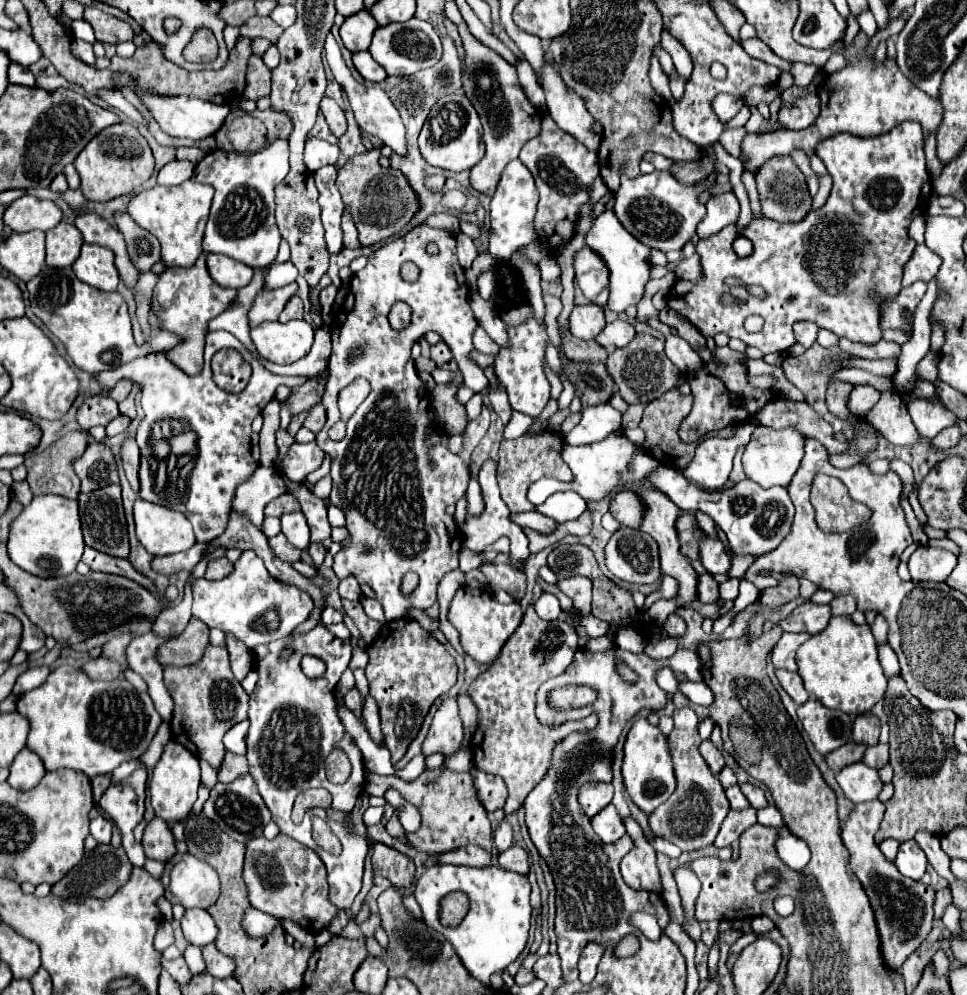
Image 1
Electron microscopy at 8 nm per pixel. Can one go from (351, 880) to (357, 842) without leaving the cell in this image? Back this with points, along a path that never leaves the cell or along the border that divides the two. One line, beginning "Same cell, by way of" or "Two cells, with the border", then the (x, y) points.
Same cell, by way of (351, 861)

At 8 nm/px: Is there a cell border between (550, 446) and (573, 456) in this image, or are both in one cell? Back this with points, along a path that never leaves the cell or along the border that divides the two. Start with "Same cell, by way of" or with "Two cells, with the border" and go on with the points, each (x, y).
Two cells, with the border (536, 506), (527, 497), (529, 487), (535, 481), (542, 478), (555, 478), (562, 482), (573, 482), (573, 472), (563, 461), (561, 455), (564, 444)

